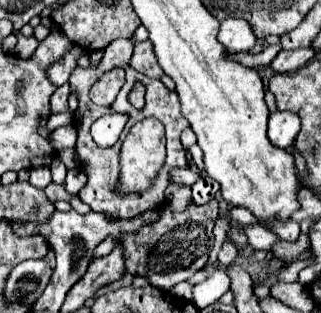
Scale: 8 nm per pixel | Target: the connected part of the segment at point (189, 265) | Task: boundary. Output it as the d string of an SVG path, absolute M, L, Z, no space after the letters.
M208 202L206 206L192 204L186 212L172 212L166 204L162 206L162 220L156 226L146 226L142 234L122 238L126 270L134 276L148 278L156 288L170 290L182 280L206 266L208 254L214 246L212 228L218 220L218 202Z

